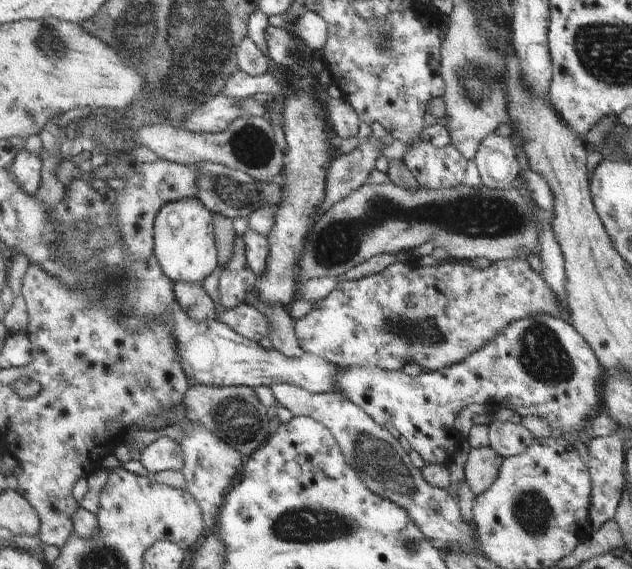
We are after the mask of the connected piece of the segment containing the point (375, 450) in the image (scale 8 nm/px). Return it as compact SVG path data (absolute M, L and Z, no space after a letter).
M273 382L266 386L272 389L276 400L294 416L310 417L324 425L337 439L346 462L360 471L365 485L379 497L401 506L426 538L446 546L465 546L479 553L480 545L474 529L462 520L455 499L446 490L430 485L422 469L414 467L412 457L406 453L402 443L364 409L340 392L314 394L285 382Z

